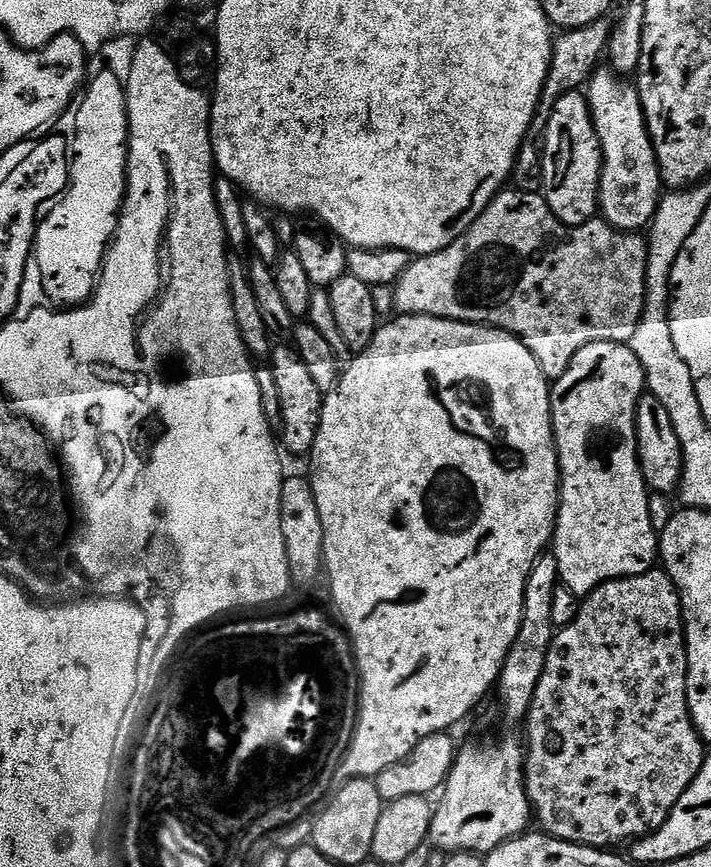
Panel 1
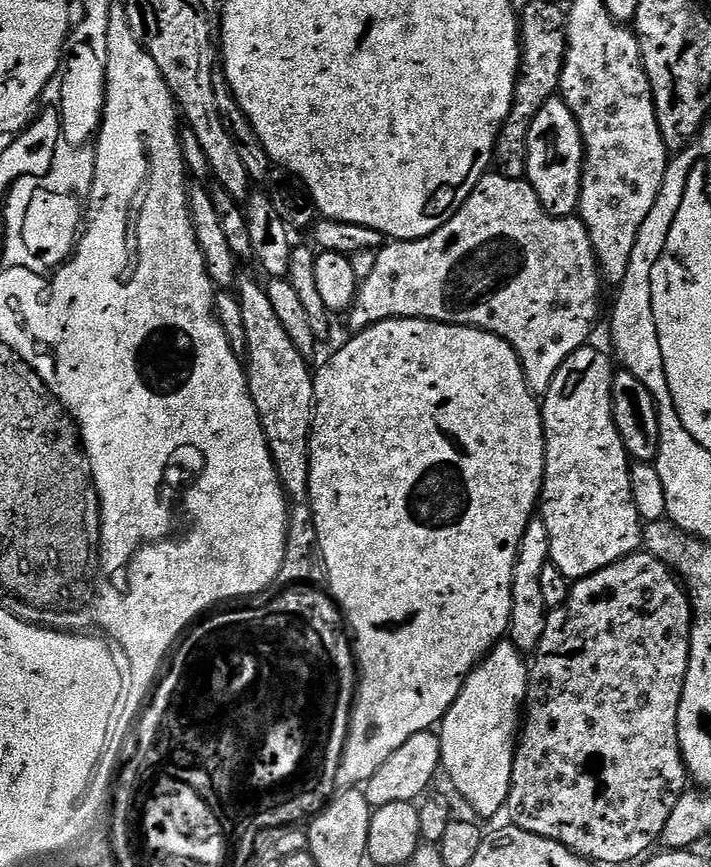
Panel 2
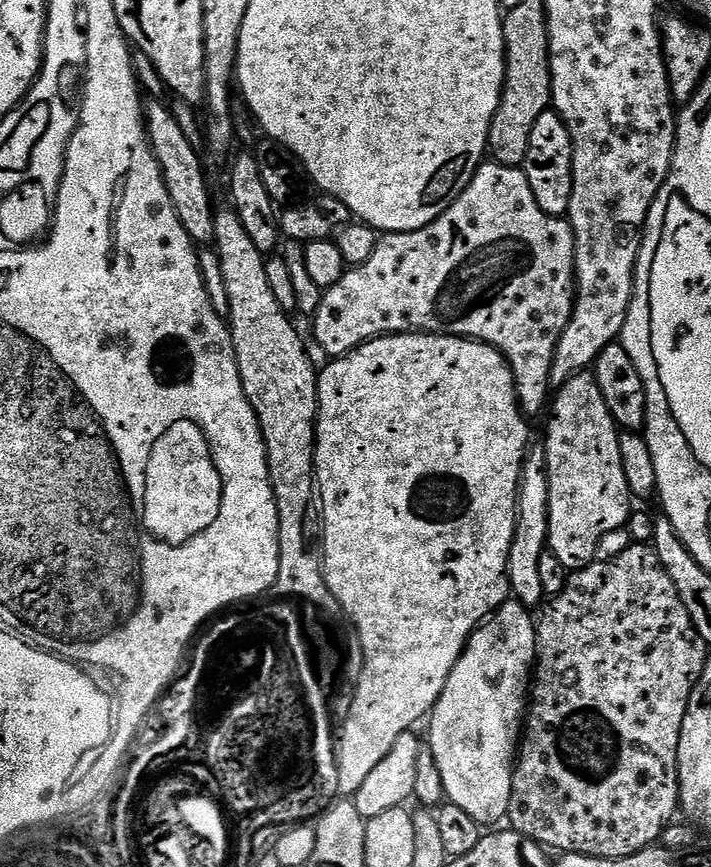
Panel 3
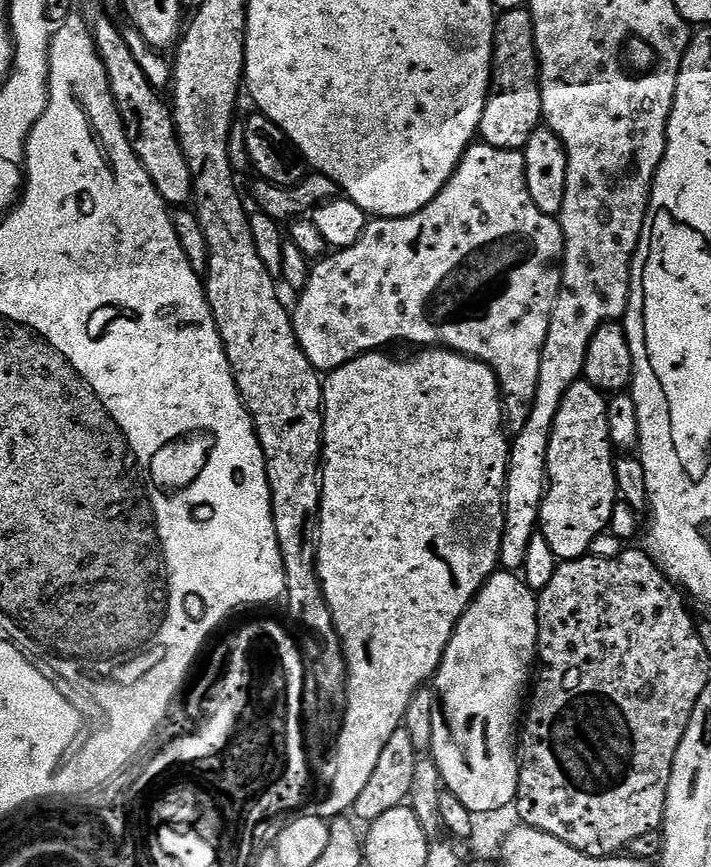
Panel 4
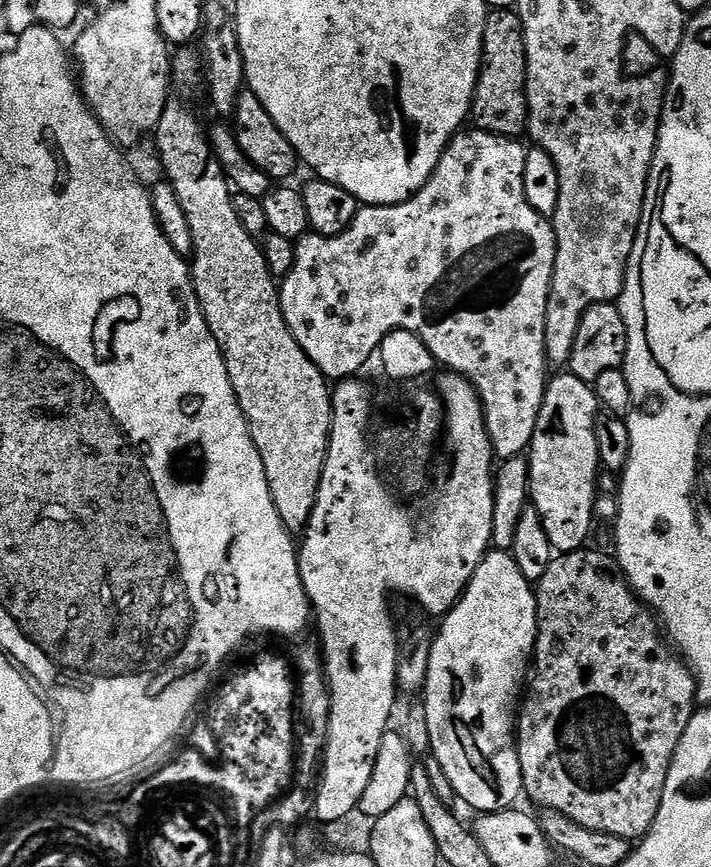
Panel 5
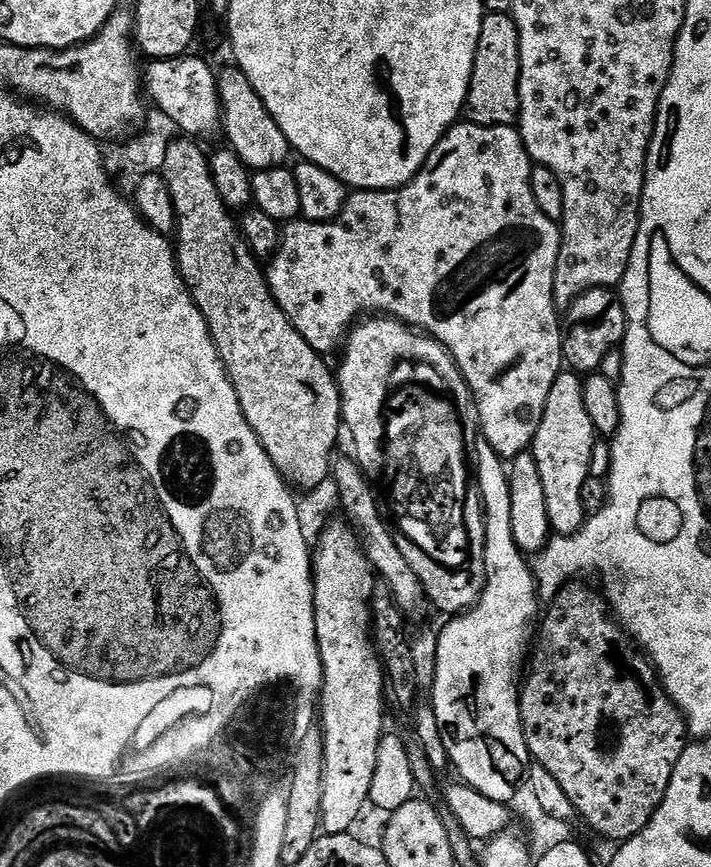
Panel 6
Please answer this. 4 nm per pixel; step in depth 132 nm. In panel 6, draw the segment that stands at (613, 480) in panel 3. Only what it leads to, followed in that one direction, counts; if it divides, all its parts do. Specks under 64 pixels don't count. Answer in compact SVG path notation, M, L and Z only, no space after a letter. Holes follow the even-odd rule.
M561 371L554 386L550 386L550 398L546 398L546 410L530 449L532 457L538 462L542 490L546 493L546 514L550 514L550 526L558 536L574 535L586 519L584 483L592 468L592 451L596 448L598 433L582 402L583 385L584 381L577 373Z

